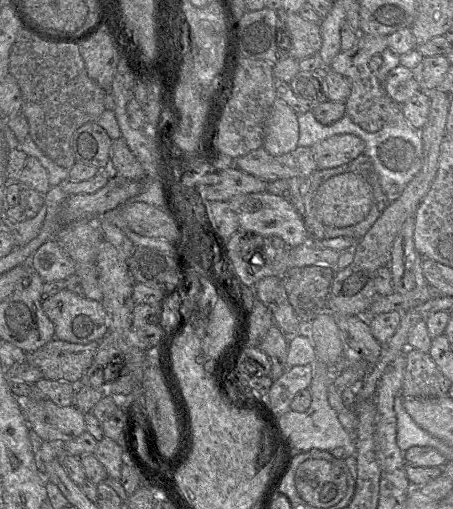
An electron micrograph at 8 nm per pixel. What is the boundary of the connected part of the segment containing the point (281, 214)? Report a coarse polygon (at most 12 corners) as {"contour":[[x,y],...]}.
{"contour":[[264,191],[228,202],[242,231],[309,241],[290,200]]}

